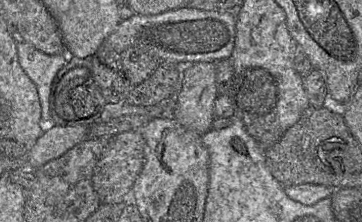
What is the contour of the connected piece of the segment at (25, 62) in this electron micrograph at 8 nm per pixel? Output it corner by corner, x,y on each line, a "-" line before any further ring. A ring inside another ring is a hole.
17,43
20,66
35,84
41,106
40,128
43,133
55,124
50,113
50,92
53,80
59,70
68,62
69,55
48,55
29,43

